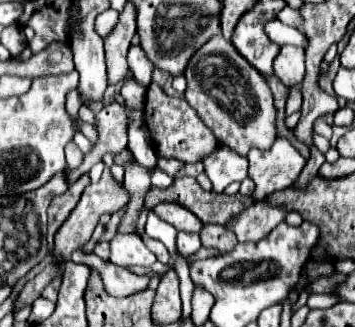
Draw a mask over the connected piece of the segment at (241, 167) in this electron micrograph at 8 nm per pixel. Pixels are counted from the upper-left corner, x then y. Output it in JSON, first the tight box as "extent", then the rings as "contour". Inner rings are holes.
{"extent":[203,146,249,192],"contour":[[[219,146],[211,156],[207,156],[203,164],[205,164],[205,174],[213,184],[213,192],[223,192],[229,184],[243,182],[249,176],[247,160],[235,156],[235,152],[227,152],[227,148],[223,146]]]}

